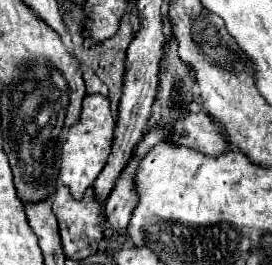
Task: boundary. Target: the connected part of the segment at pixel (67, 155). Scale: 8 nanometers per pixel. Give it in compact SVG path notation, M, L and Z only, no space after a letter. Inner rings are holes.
M87 94L83 98L83 110L81 110L79 122L69 128L67 140L61 144L61 154L59 154L61 166L59 166L57 182L67 186L73 198L83 198L85 188L93 186L97 174L107 164L111 142L113 142L113 130L115 130L115 120L111 116L109 100L101 94Z

